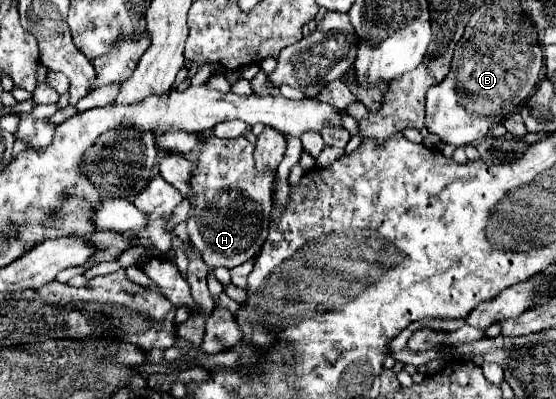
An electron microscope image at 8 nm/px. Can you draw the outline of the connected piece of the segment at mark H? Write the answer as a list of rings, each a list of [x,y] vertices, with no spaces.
[[[207,136],[199,148],[199,168],[191,180],[195,214],[187,220],[191,244],[203,252],[207,266],[233,268],[259,254],[269,228],[275,170],[255,170],[255,148],[247,138],[219,140]]]

